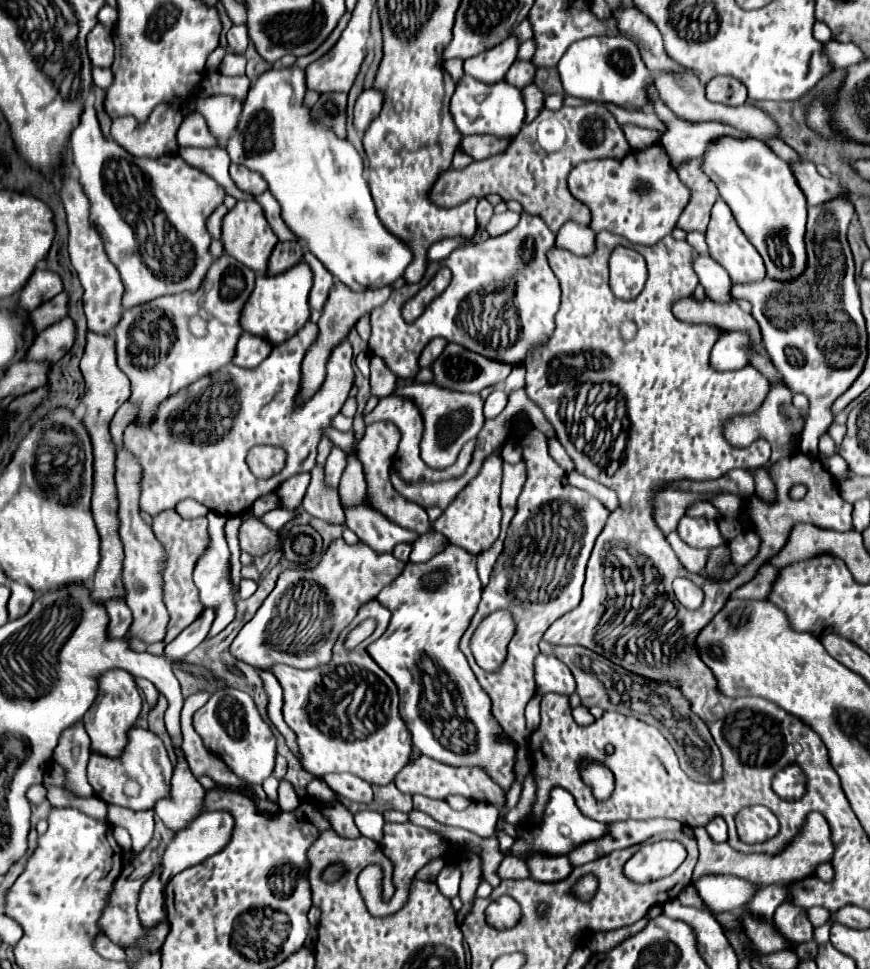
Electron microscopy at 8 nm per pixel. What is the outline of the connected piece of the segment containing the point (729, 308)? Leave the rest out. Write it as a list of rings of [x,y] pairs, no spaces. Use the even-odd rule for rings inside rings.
[[[694,294],[680,298],[672,304],[672,314],[678,316],[678,320],[682,322],[696,322],[696,324],[718,324],[718,326],[726,326],[728,330],[748,330],[752,336],[752,346],[758,354],[766,354],[764,346],[762,346],[762,336],[760,336],[760,328],[754,322],[754,318],[746,312],[740,310],[740,306],[736,304],[736,300],[730,302],[714,302],[708,296],[704,296],[704,300],[696,300]]]

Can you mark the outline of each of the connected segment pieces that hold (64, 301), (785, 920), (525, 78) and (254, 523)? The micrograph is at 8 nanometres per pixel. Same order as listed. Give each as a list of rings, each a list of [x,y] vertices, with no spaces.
[[[62,292],[58,296],[54,296],[52,300],[44,302],[42,306],[38,306],[34,312],[32,312],[32,322],[34,322],[34,328],[36,332],[44,330],[46,326],[54,324],[54,322],[60,322],[62,318],[68,316],[68,302],[70,302],[70,296],[68,292]]]
[[[790,896],[776,908],[774,924],[782,934],[786,934],[790,942],[796,942],[796,944],[808,942],[814,936],[814,926],[808,920],[808,912],[796,906]]]
[[[516,60],[506,74],[506,82],[512,82],[516,88],[524,88],[534,82],[534,74],[536,66],[532,66],[532,60]]]
[[[244,518],[238,530],[240,550],[252,556],[264,556],[270,552],[278,542],[278,532],[262,524],[260,518]]]

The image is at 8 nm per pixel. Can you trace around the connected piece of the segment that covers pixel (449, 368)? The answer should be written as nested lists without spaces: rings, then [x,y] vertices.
[[[448,344],[432,364],[434,382],[458,392],[480,392],[486,386],[502,384],[512,366],[466,350],[460,344]]]

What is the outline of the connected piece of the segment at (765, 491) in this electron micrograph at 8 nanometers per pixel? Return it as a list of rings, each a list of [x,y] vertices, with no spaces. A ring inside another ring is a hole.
[[[756,468],[756,494],[764,500],[764,502],[776,502],[776,486],[770,480],[770,476],[760,468]]]

